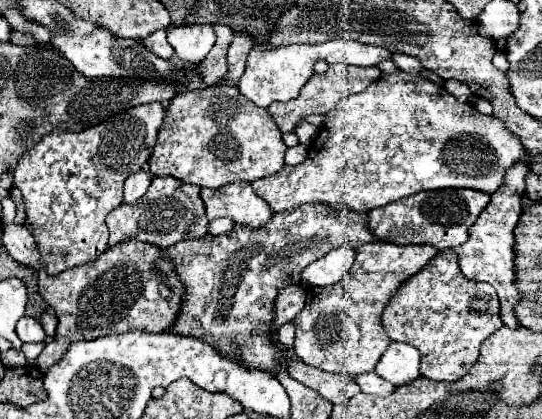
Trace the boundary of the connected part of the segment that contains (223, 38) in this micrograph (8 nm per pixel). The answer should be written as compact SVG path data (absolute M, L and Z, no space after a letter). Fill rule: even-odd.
M216 24L214 26L214 32L218 36L214 48L210 50L210 54L200 62L200 76L202 80L208 84L208 86L214 86L214 84L220 84L224 82L226 74L228 74L228 62L226 62L226 52L228 52L228 46L234 38L234 32L228 28L228 26L222 26L222 24Z

